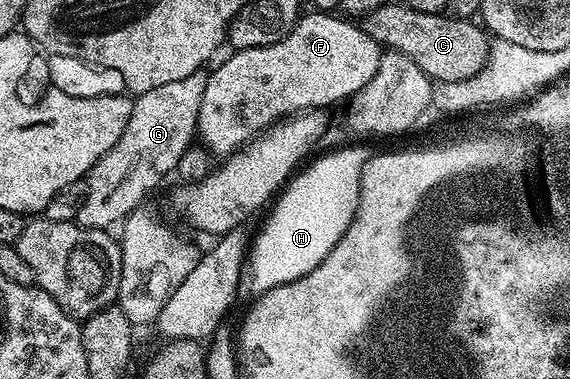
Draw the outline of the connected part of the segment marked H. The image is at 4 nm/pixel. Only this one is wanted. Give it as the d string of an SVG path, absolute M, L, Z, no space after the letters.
M361 145L343 147L313 162L305 171L300 170L280 192L272 204L272 211L264 223L254 243L252 240L247 261L247 271L251 273L249 289L255 297L260 297L280 284L293 283L318 267L327 253L338 243L346 232L358 207L361 196L361 175L367 160L373 156L372 149Z

